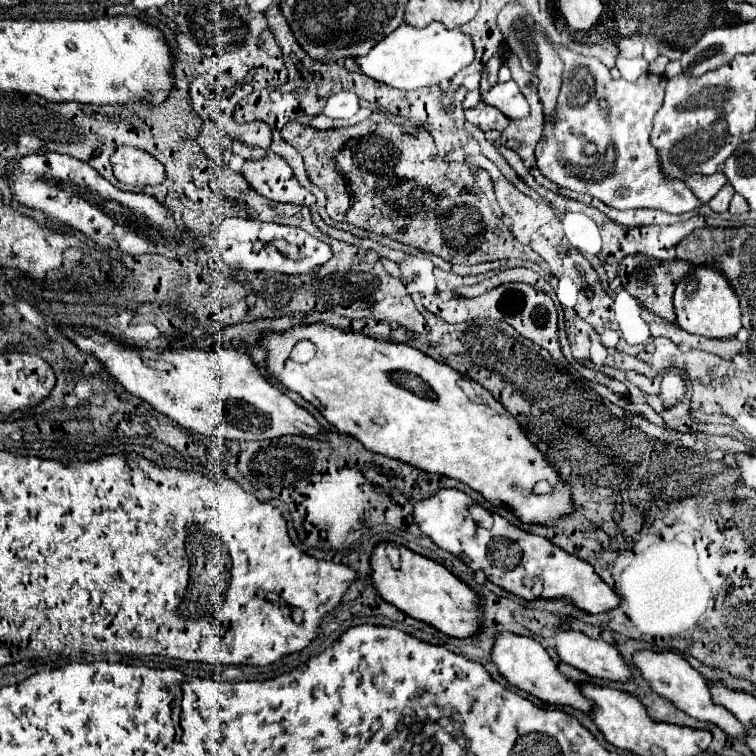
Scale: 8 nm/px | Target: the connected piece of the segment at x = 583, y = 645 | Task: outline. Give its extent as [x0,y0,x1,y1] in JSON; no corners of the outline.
[554,628,630,680]

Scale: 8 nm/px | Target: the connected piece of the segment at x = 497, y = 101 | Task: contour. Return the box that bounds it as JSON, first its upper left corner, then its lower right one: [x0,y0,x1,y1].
[482,80,530,120]

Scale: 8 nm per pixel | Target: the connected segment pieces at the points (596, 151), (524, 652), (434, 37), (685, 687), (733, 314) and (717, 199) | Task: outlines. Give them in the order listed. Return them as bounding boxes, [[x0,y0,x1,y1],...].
[[536,44,702,214],[490,632,590,712],[356,22,474,90],[632,650,744,736],[674,268,742,338],[708,184,734,212]]

